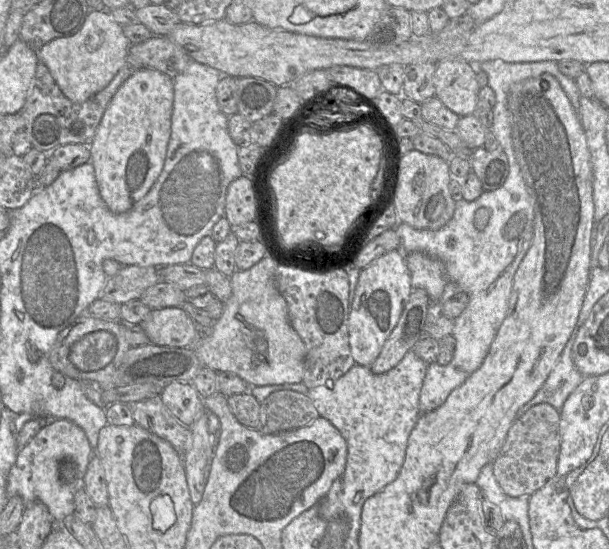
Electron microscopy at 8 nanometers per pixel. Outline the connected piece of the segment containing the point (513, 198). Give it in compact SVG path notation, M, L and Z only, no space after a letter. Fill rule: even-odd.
M497 59L472 64L476 69L486 73L487 85L496 96L496 103L492 108L493 123L490 135L497 139L508 157L507 179L500 188L484 191L476 200L466 201L462 198L457 200L452 218L438 230L416 229L403 222L399 222L395 228L404 254L423 252L437 258L444 265L449 282L456 283L469 297L465 310L454 320L451 335L455 338L456 345L451 362L447 365L440 365L437 362L428 365L419 396L421 414L434 411L443 405L450 393L463 384L483 363L507 314L514 275L532 243L533 202L511 139L508 109L511 87L528 78L551 74L558 80L575 110L579 108L582 97L576 81L562 74L558 62L555 61L510 63ZM480 208L487 208L490 211L489 222L482 230L478 230L474 225L474 215Z

